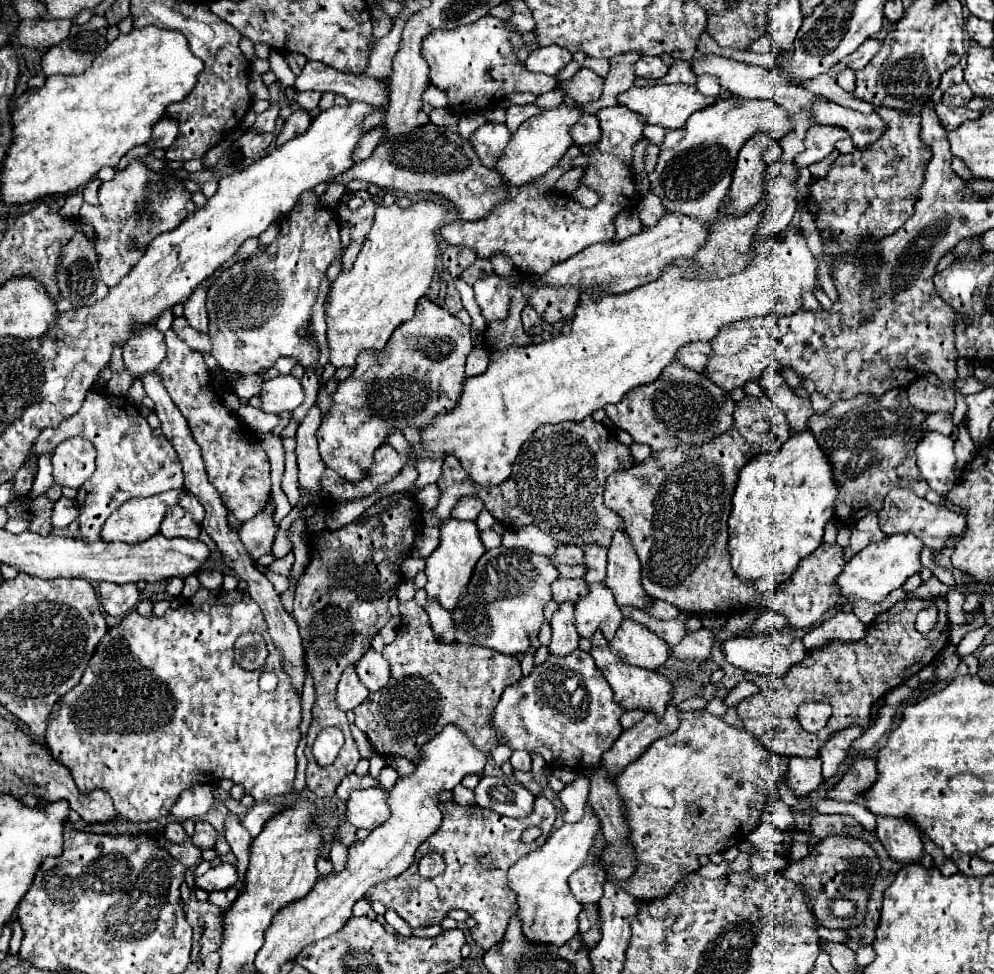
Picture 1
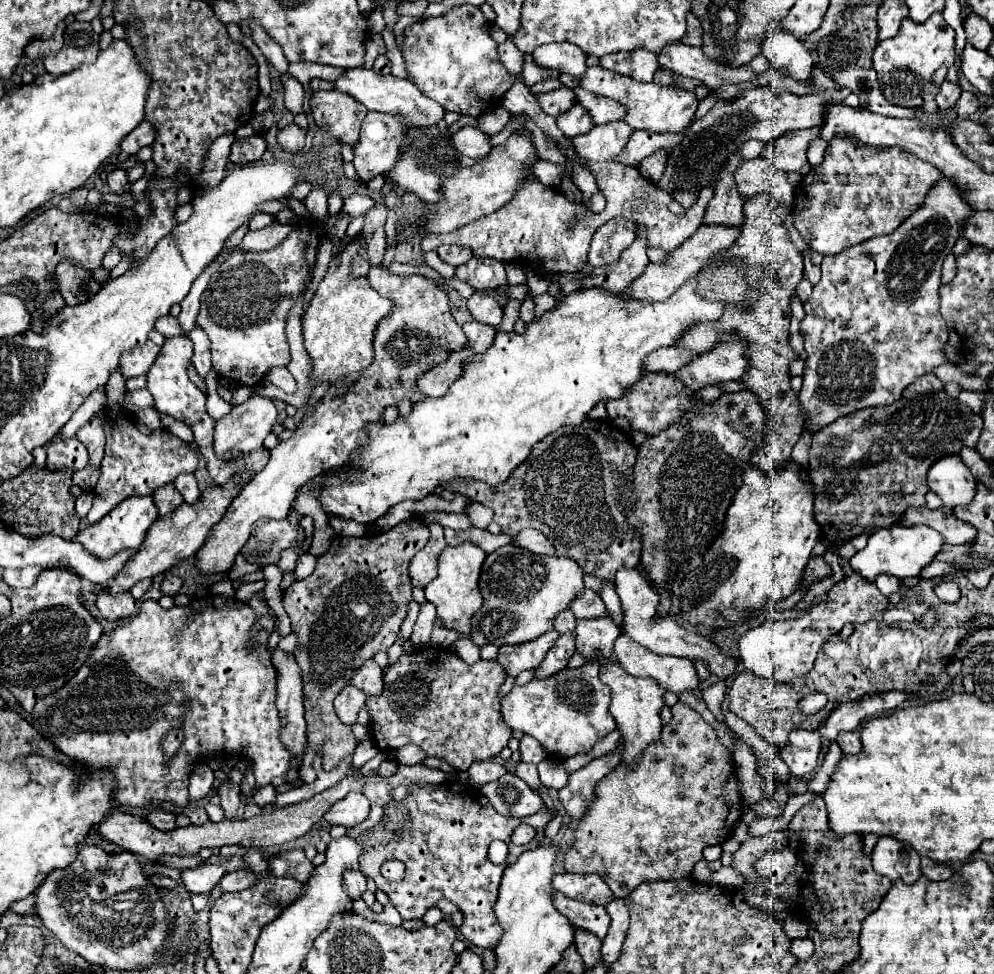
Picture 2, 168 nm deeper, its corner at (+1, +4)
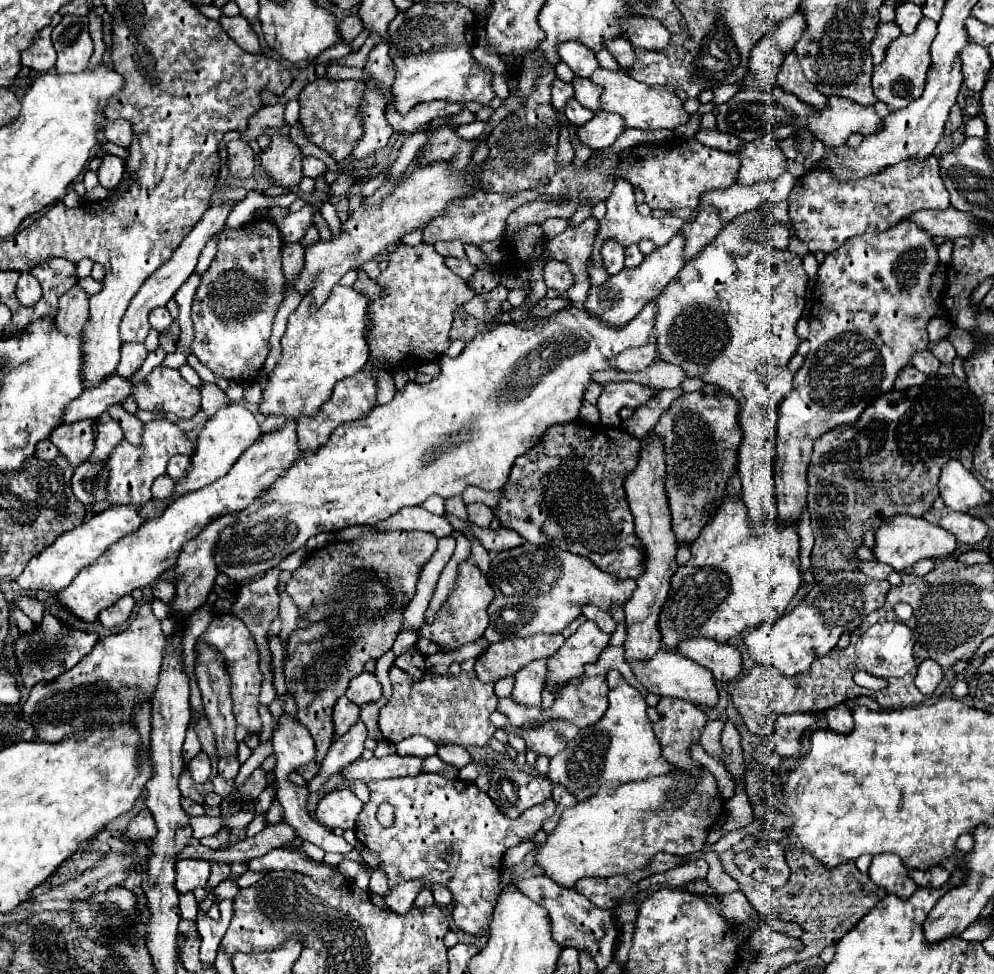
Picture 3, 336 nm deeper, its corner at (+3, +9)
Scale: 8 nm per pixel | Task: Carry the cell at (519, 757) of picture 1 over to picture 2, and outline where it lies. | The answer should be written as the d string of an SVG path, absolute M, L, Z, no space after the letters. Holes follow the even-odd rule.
M523 735L523 739L519 741L519 752L521 761L527 763L538 764L541 759L549 757L549 753L545 753L545 749L541 749L541 743L529 735Z

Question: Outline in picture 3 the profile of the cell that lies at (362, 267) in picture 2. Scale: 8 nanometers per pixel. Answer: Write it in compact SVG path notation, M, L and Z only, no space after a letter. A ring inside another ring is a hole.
M357 270L357 274L359 274L359 278L353 284L353 288L363 292L365 296L369 296L369 300L375 300L375 292L379 292L379 288L375 288L375 282L363 270Z

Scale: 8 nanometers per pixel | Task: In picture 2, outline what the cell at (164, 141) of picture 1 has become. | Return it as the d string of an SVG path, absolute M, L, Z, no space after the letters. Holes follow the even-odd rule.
M141 121L141 125L137 125L137 129L133 129L133 131L125 137L125 141L121 141L119 147L121 147L123 151L135 155L141 147L151 145L153 139L155 139L155 129L153 129L153 125L151 125L149 121Z

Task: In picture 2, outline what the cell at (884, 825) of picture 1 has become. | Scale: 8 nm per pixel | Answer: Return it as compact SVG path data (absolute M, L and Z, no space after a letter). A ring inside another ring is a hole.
M879 837L871 857L873 869L891 881L901 879L905 885L913 885L913 881L921 877L921 857L913 851L911 845L905 845L903 841L897 841L893 837Z

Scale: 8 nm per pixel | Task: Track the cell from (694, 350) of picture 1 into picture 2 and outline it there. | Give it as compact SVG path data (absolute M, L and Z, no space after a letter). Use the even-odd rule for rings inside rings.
M665 347L645 357L645 373L675 373L693 359L691 351L681 351L677 347Z

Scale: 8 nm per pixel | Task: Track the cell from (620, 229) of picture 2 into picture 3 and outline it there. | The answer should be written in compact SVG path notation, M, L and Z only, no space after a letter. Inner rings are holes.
M607 238L603 242L603 248L601 248L601 260L603 260L603 266L609 272L609 276L621 272L623 270L623 260L625 260L625 246L621 246L613 238Z

